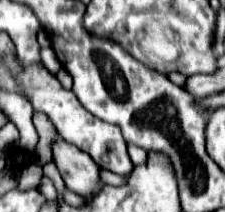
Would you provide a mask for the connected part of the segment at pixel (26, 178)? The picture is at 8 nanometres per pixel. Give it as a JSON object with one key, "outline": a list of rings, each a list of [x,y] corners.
{"outline":[[[28,165],[22,172],[19,179],[19,189],[26,191],[36,188],[43,176],[42,167],[39,165]]]}

